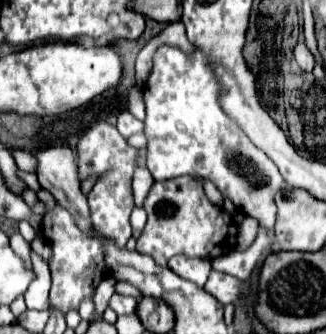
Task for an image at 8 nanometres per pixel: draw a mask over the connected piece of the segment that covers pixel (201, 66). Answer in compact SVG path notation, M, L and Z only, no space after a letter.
M167 44L159 46L153 56L153 70L147 78L147 84L143 86L143 100L145 100L145 110L147 110L147 116L143 120L143 124L145 124L143 134L147 138L147 146L145 146L147 168L153 174L153 178L155 180L169 180L169 178L177 178L183 174L193 174L193 176L205 178L205 180L213 182L219 188L219 192L225 198L229 198L241 212L259 220L259 234L249 248L244 251L236 251L235 254L233 250L227 256L215 258L211 262L213 268L219 272L231 274L239 280L249 280L249 276L254 274L259 267L263 250L267 250L273 240L273 234L269 232L275 224L275 212L277 212L273 196L283 184L279 170L263 152L259 152L247 140L243 130L239 130L239 126L221 110L219 82L215 80L213 70L209 68L209 58L199 48L193 54L185 54L177 46L167 46Z

